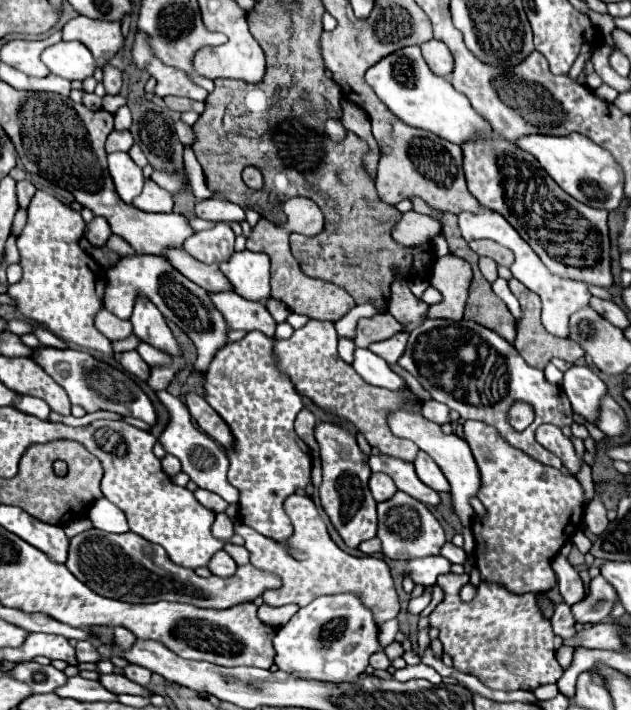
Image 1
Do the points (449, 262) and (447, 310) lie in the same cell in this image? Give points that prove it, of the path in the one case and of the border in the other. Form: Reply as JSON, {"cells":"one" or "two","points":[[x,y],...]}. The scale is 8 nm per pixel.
{"cells":"one","points":[[451,286]]}

